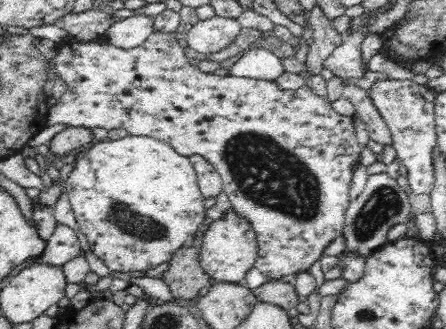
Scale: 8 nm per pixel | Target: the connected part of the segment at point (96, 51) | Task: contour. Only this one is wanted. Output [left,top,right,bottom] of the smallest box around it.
[45,33,363,279]

